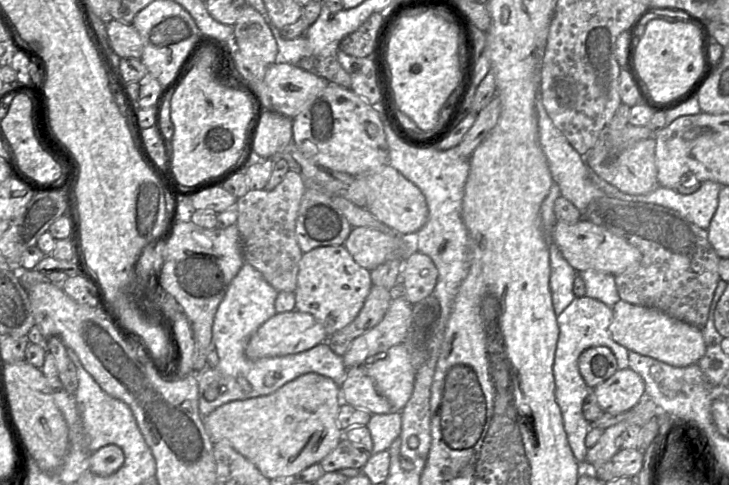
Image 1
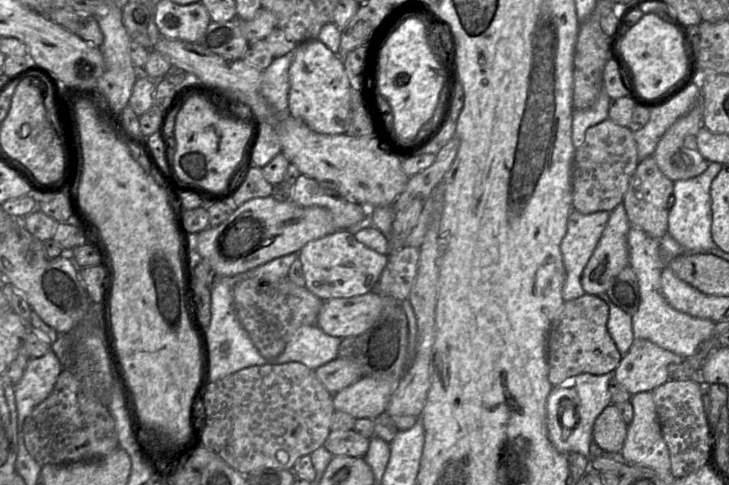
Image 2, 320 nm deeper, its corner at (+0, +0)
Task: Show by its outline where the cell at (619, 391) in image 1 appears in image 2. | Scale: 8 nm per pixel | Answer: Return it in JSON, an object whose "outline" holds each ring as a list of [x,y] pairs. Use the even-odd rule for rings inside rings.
{"outline":[[[634,338],[613,371],[613,378],[631,395],[653,391],[671,379],[672,370],[682,360],[683,357],[647,339]]]}

